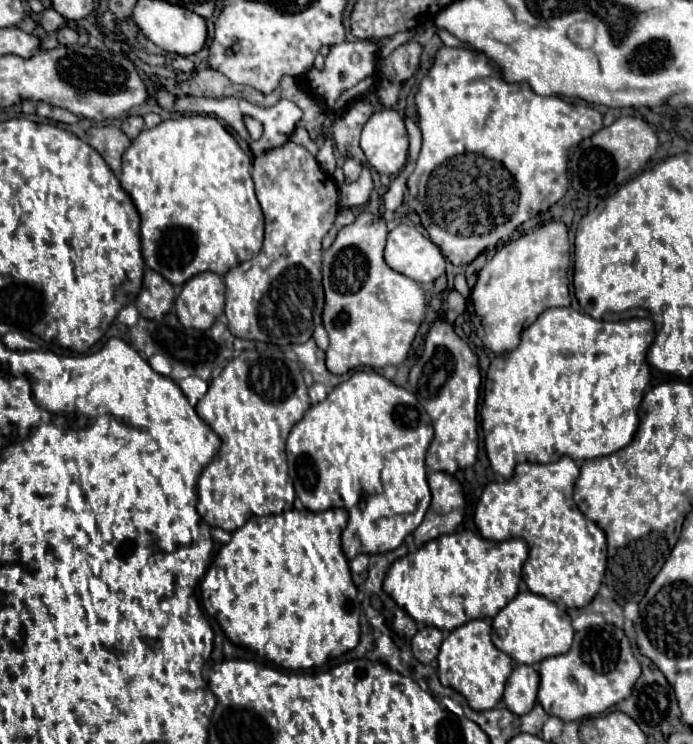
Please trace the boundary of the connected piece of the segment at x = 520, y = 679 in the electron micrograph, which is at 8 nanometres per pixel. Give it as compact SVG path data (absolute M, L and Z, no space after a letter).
M516 665L506 681L504 703L514 715L526 715L536 705L540 675L530 665Z

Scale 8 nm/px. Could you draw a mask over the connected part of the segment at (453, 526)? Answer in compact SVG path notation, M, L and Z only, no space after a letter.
M430 471L428 485L432 503L420 527L412 533L416 547L422 547L440 535L454 533L461 527L464 518L465 497L460 483L452 475Z

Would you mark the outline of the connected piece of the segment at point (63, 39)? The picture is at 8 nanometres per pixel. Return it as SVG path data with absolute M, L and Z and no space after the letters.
M62 27L60 31L58 31L58 43L60 45L74 45L78 41L78 33L72 29L72 27Z

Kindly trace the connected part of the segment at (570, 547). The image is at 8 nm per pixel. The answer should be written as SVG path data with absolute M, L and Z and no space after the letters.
M570 457L548 465L520 463L512 479L486 485L474 513L474 523L484 539L522 537L528 543L529 556L522 571L528 589L566 609L588 605L598 593L606 571L606 535L572 501L576 479L578 467Z

